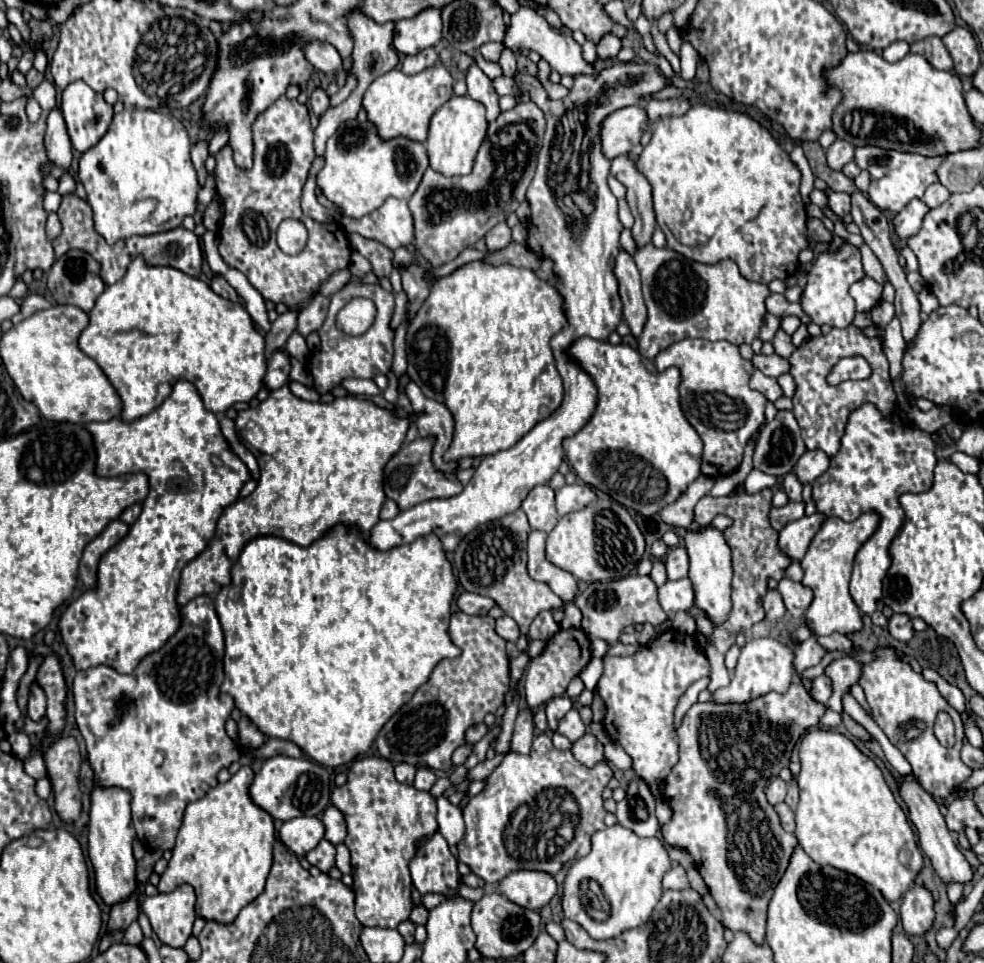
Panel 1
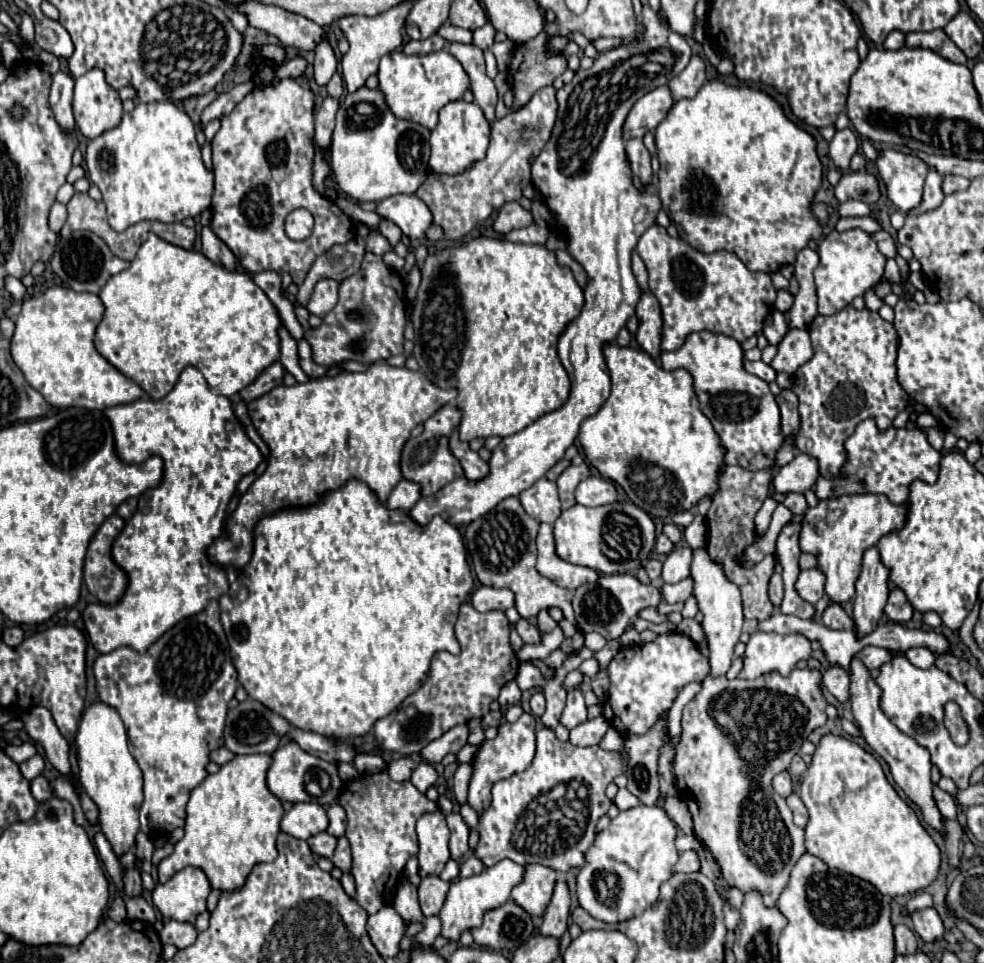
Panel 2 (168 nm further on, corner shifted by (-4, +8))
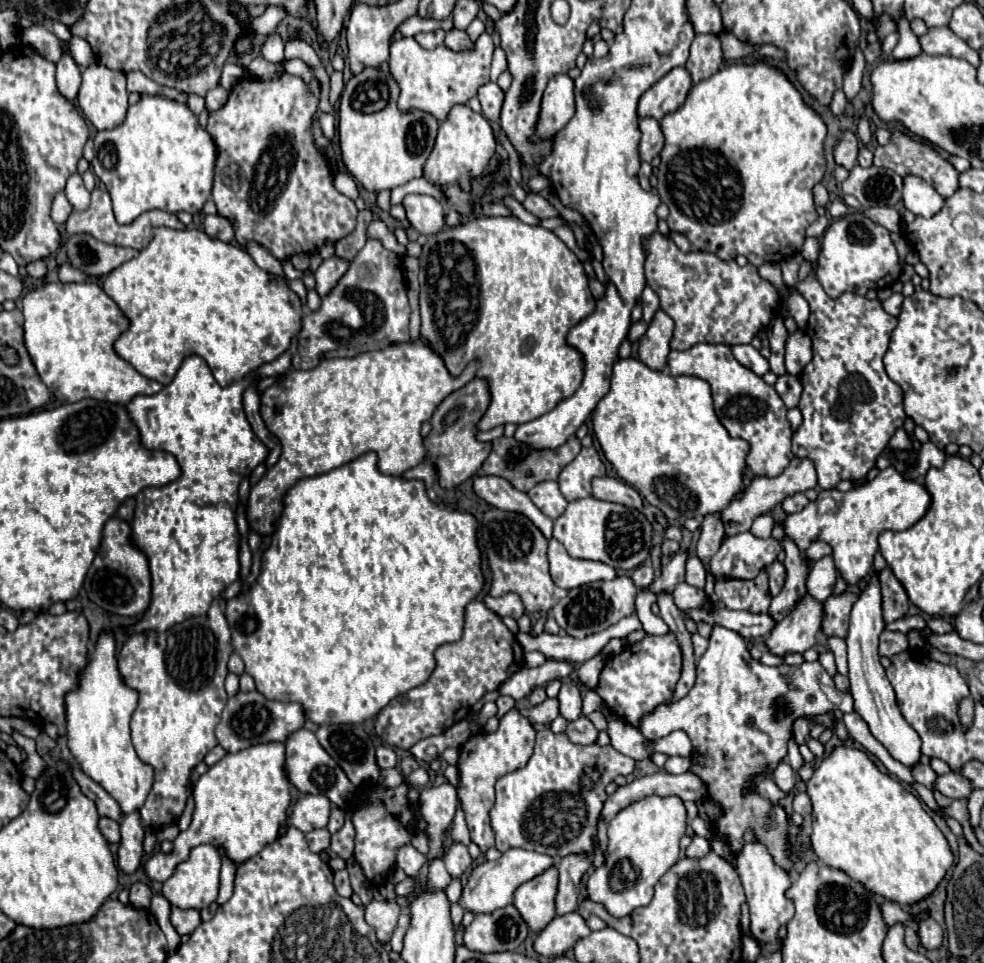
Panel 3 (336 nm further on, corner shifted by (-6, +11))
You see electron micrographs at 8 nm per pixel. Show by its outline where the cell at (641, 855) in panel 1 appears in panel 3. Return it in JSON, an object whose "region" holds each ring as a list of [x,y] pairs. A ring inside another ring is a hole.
{"region":[[[648,796],[644,800],[638,800],[624,810],[620,810],[612,820],[608,828],[608,848],[606,848],[606,862],[600,870],[594,870],[588,878],[588,898],[592,902],[602,904],[614,918],[624,918],[632,910],[648,906],[654,896],[656,882],[672,868],[672,864],[678,862],[678,850],[680,850],[680,838],[686,834],[686,808],[680,798],[668,796]],[[628,860],[630,866],[636,872],[636,880],[632,886],[622,888],[620,892],[614,892],[610,888],[610,874],[612,868]]]}

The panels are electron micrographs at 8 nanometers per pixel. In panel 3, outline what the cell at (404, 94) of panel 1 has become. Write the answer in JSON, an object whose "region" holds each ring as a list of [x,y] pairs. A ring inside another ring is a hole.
{"region":[[[482,34],[472,52],[454,52],[446,46],[434,50],[422,48],[414,38],[402,38],[390,44],[390,72],[392,78],[400,84],[398,108],[402,112],[420,110],[436,116],[442,124],[454,104],[466,104],[468,98],[476,96],[478,86],[490,80],[490,62],[494,54],[494,44],[490,34]]]}

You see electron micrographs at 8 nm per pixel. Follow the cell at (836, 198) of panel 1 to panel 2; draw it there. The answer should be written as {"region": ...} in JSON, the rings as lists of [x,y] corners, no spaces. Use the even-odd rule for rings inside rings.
{"region":[[[846,173],[836,185],[836,199],[840,203],[848,199],[858,199],[868,205],[876,205],[884,193],[882,183],[872,173]]]}

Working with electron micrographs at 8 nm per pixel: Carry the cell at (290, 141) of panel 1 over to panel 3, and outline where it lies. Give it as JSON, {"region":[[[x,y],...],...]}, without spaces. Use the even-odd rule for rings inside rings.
{"region":[[[282,74],[280,78],[274,78],[274,80],[242,80],[238,86],[232,88],[230,92],[230,98],[228,102],[210,114],[208,118],[208,134],[212,136],[214,144],[216,144],[216,150],[218,150],[218,156],[216,156],[216,176],[214,176],[214,188],[212,188],[212,200],[218,208],[218,214],[220,216],[228,216],[228,220],[232,220],[234,224],[234,230],[236,230],[236,242],[244,248],[248,246],[250,240],[258,242],[260,246],[264,246],[274,258],[278,258],[280,262],[288,260],[290,256],[294,254],[316,254],[320,248],[324,248],[328,242],[336,242],[344,236],[348,236],[354,228],[356,228],[356,216],[358,216],[358,210],[354,206],[354,202],[346,196],[342,196],[340,192],[336,192],[334,184],[332,184],[332,174],[324,162],[324,158],[318,154],[318,150],[314,148],[314,142],[312,142],[312,130],[310,130],[310,122],[314,118],[314,114],[318,112],[318,84],[312,82],[310,86],[302,82],[302,78],[298,76],[292,76],[292,74]]]}

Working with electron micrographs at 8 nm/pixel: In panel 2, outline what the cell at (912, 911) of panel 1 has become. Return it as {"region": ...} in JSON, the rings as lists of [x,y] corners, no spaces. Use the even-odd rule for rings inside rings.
{"region":[[[924,909],[924,911],[918,911],[912,915],[912,923],[914,923],[914,929],[918,933],[918,937],[926,943],[932,943],[936,939],[942,937],[944,933],[944,925],[942,925],[942,919],[940,915],[936,913],[936,909]]]}

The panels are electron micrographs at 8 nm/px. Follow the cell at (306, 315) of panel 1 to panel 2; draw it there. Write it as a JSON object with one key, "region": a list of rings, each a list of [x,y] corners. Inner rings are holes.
{"region":[[[320,279],[306,303],[308,311],[312,315],[326,315],[326,311],[330,311],[330,307],[334,307],[334,303],[338,301],[338,285],[340,281],[336,279]]]}

